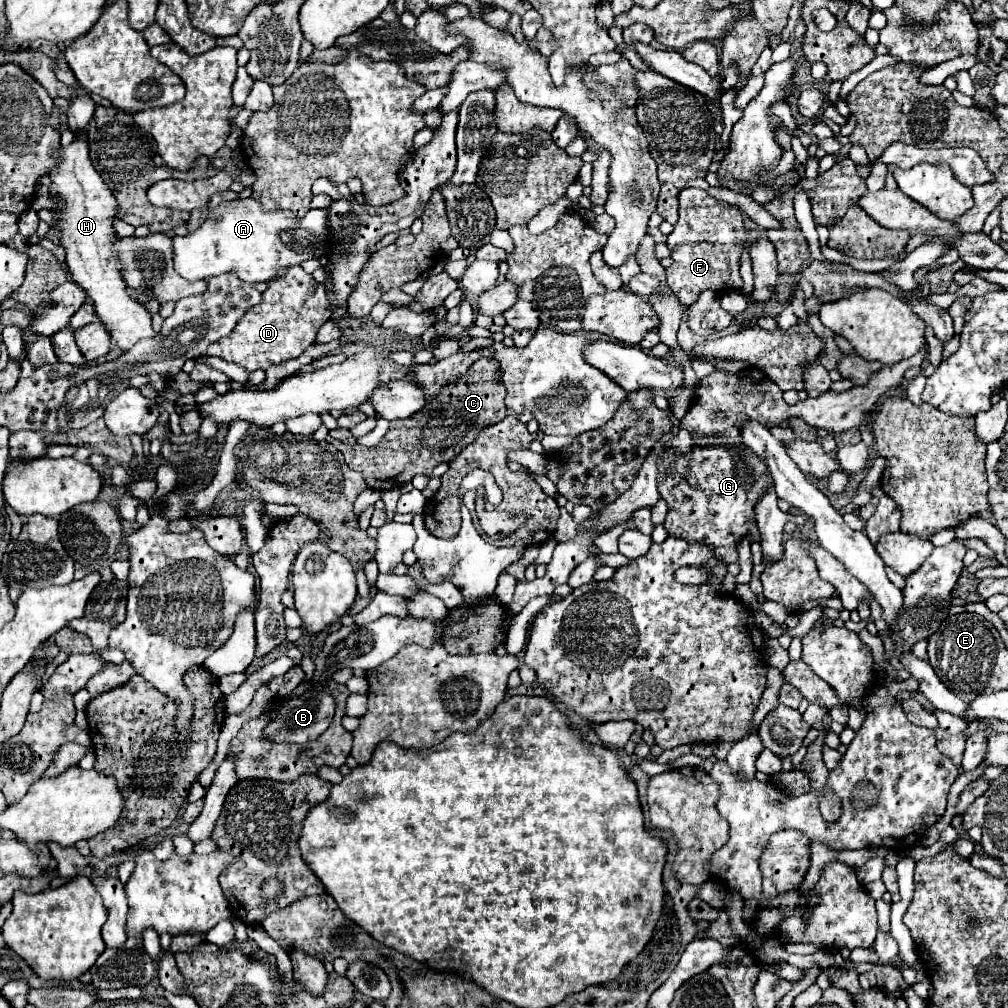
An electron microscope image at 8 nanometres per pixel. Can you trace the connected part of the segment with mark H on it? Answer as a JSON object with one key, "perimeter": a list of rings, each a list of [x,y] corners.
{"perimeter":[[[85,133],[73,139],[73,143],[65,149],[57,149],[57,157],[61,159],[61,165],[55,167],[51,175],[51,195],[59,195],[65,203],[59,209],[53,209],[53,213],[59,219],[59,225],[55,227],[55,233],[61,239],[61,245],[67,253],[67,267],[75,283],[79,283],[89,299],[95,305],[97,317],[107,327],[111,341],[117,349],[123,353],[129,351],[137,341],[155,337],[155,331],[151,327],[151,313],[139,303],[133,301],[127,295],[127,285],[123,283],[119,263],[115,257],[115,251],[111,247],[113,239],[117,237],[111,219],[117,215],[117,203],[107,187],[107,183],[97,175],[87,149]]]}

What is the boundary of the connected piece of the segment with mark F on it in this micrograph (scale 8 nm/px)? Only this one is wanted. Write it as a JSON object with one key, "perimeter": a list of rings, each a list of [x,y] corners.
{"perimeter":[[[698,188],[683,189],[678,200],[679,221],[673,233],[669,233],[667,237],[667,247],[669,251],[673,251],[671,259],[675,261],[667,269],[667,283],[671,291],[679,297],[683,305],[691,305],[705,289],[741,289],[743,279],[739,275],[739,257],[741,247],[747,241],[741,211],[725,201],[717,201]]]}

